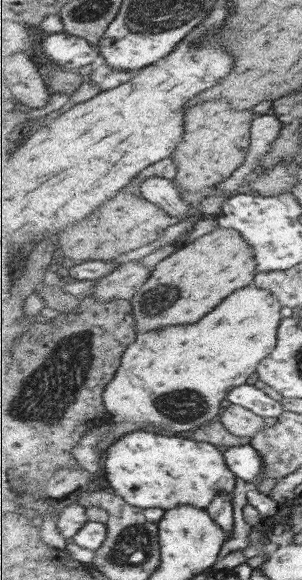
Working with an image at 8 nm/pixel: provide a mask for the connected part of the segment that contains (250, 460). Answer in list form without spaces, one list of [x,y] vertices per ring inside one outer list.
[[[251,444],[239,445],[239,447],[224,449],[224,452],[227,465],[235,472],[235,475],[249,482],[248,488],[254,489],[254,485],[261,485],[261,481],[265,479],[262,475],[264,458],[255,447]]]

